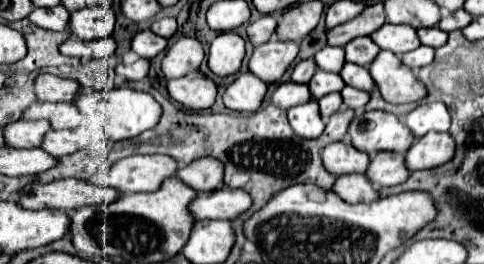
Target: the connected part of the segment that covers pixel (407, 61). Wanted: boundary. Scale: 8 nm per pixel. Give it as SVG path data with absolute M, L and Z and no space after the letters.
M420 45L418 49L404 53L404 55L402 55L402 61L404 61L404 65L408 65L410 69L426 67L426 65L430 65L430 63L434 61L434 49Z

